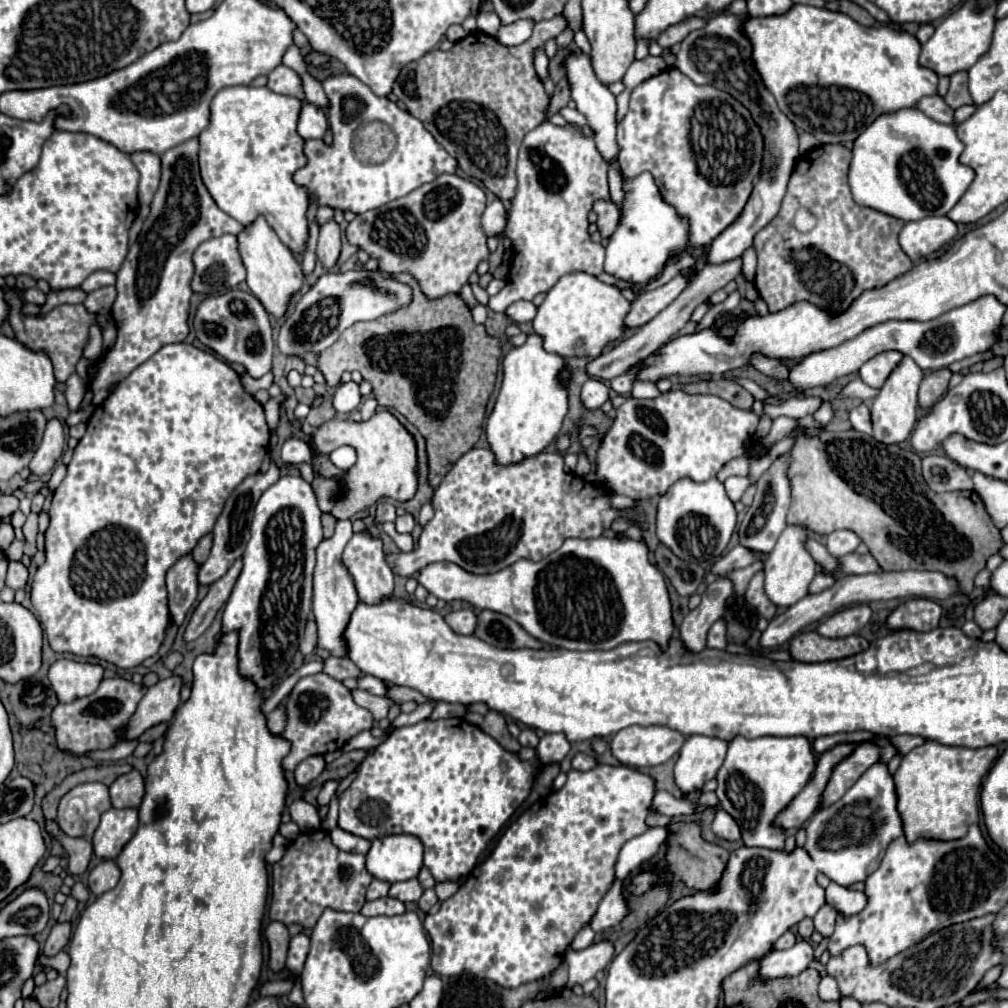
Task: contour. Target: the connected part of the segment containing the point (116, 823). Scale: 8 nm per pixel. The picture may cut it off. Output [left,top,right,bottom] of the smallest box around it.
[94,808,138,860]

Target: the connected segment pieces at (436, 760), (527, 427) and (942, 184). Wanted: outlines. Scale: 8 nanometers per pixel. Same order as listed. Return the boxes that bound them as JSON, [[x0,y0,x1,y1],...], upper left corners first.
[[338,718,532,882],[486,334,568,466],[848,108,974,222]]

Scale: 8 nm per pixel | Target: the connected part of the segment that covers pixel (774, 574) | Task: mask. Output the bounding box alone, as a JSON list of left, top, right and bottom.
[764,526,816,608]

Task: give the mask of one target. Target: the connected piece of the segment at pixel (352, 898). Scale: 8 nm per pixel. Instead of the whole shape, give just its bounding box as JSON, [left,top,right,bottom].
[270,830,372,928]

